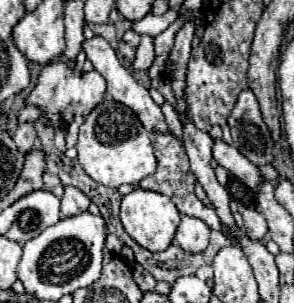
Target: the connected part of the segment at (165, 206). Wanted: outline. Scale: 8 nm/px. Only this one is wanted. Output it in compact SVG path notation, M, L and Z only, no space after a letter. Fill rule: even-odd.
M134 189L122 199L120 207L120 217L126 233L144 249L148 251L166 251L176 235L178 223L180 223L180 213L176 205L162 193L156 191L144 191L144 189Z

